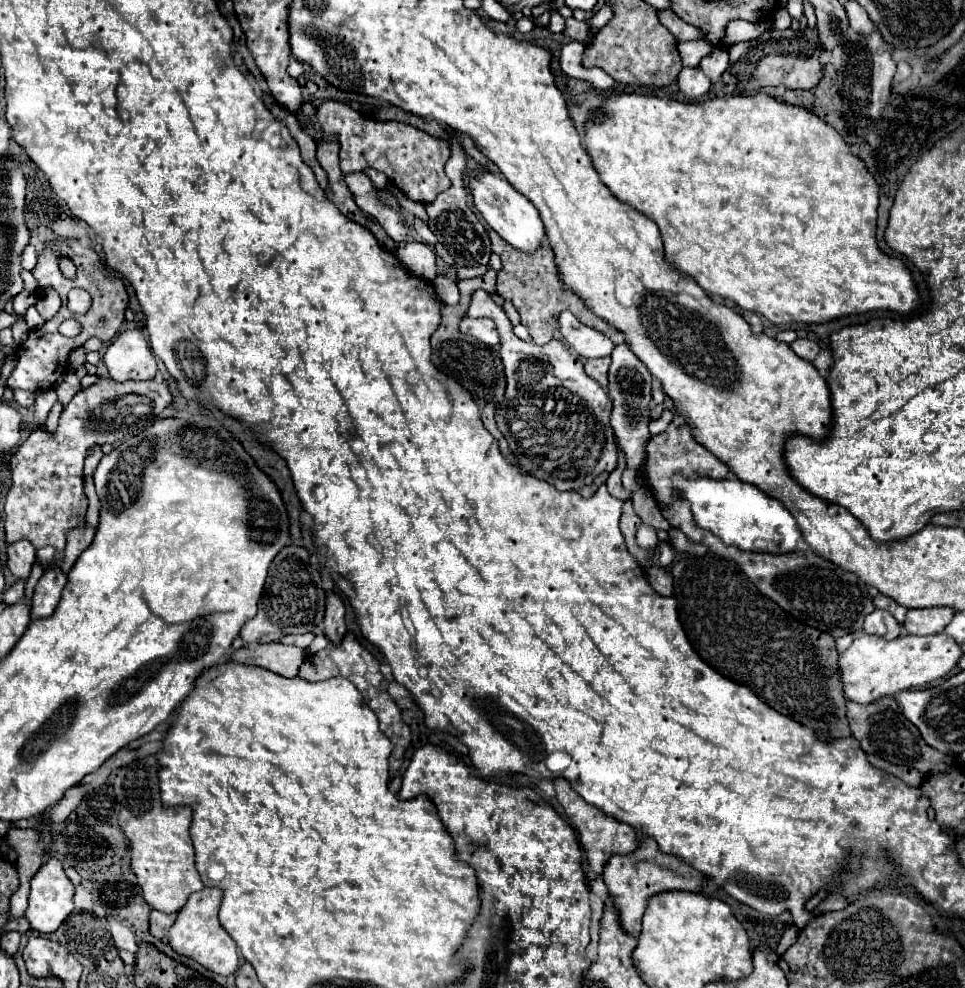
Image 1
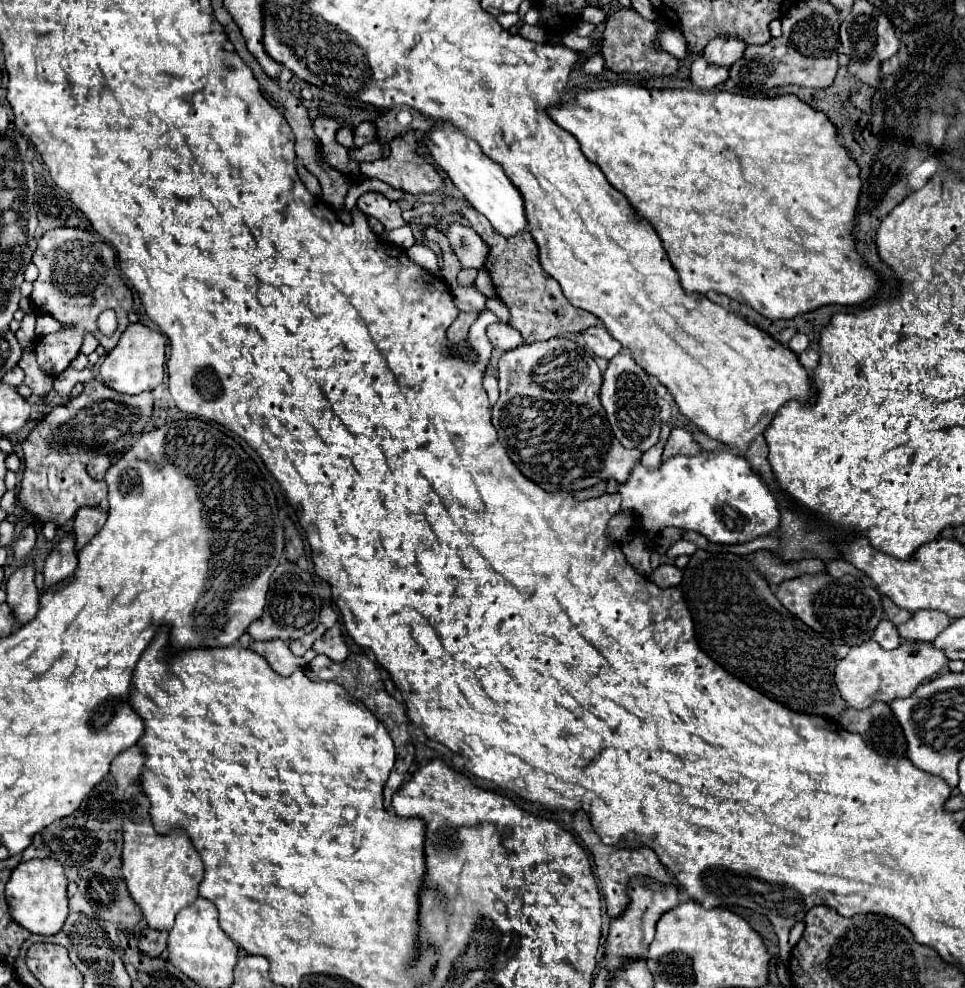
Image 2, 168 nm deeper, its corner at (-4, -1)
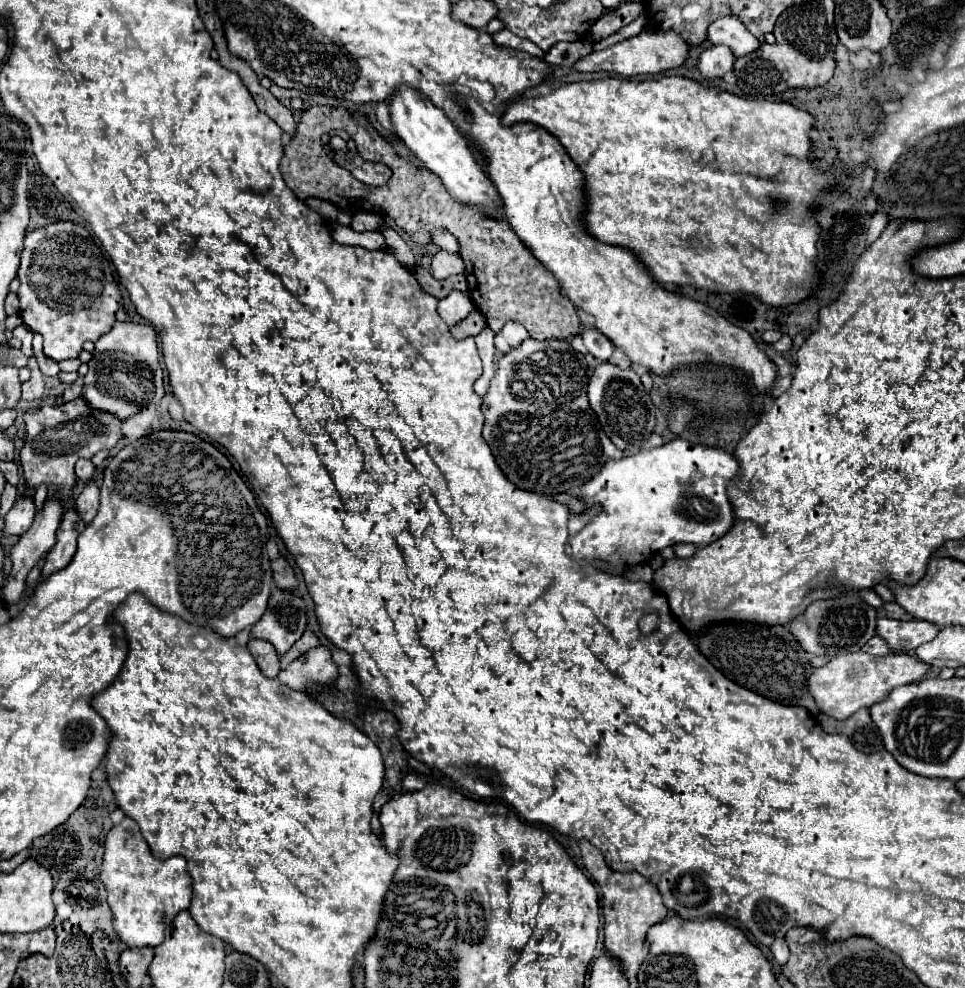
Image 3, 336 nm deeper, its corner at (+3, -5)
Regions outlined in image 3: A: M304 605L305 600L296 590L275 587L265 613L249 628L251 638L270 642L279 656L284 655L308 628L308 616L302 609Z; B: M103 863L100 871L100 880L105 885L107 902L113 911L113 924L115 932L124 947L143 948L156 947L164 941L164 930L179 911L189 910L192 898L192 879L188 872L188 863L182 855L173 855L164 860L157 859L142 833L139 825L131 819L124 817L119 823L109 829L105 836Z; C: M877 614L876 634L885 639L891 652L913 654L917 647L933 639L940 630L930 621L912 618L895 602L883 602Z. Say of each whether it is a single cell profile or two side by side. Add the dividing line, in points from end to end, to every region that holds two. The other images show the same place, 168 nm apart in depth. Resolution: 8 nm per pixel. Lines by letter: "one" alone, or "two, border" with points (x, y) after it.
A: one
B: one
C: two, border (879, 616), (902, 620), (912, 618)

